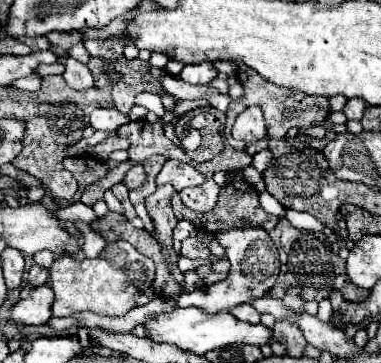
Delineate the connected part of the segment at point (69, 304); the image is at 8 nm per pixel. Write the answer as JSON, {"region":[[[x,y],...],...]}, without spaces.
{"region":[[[117,240],[103,248],[93,260],[77,262],[71,256],[59,256],[51,264],[49,284],[55,292],[53,316],[69,316],[75,312],[95,312],[103,316],[125,316],[139,294],[153,284],[155,264],[137,252],[129,242]]]}

